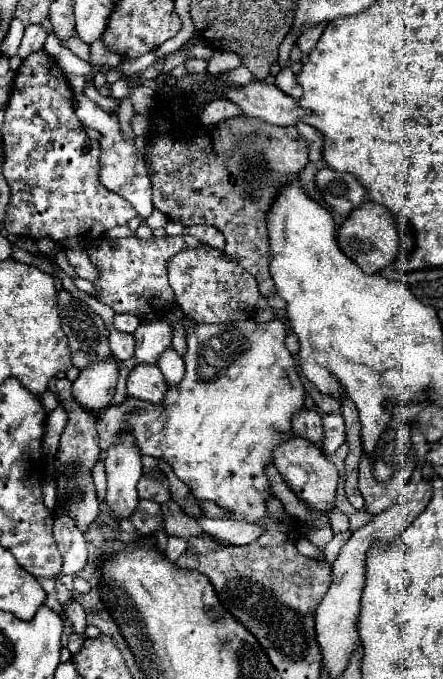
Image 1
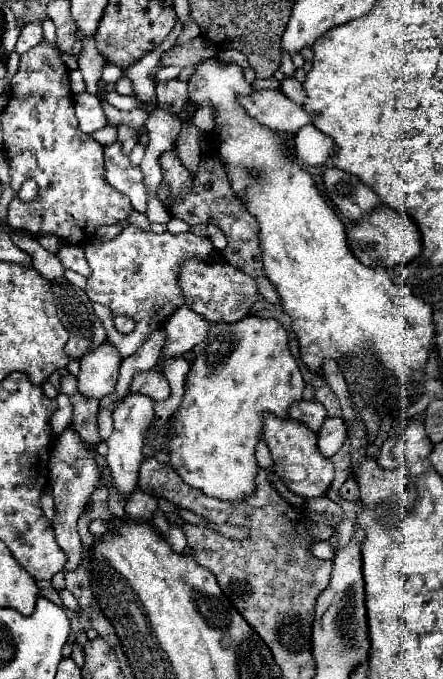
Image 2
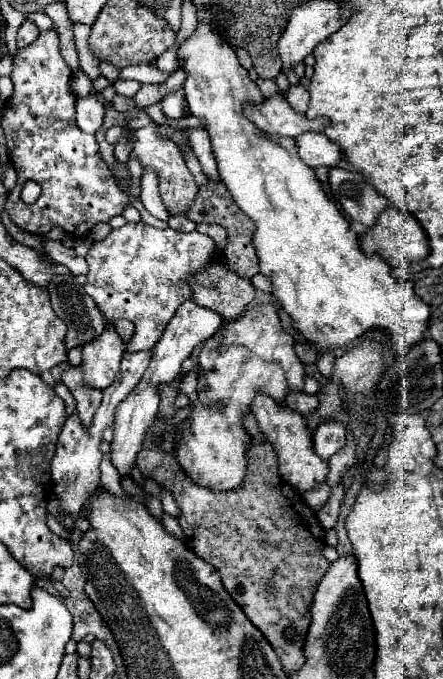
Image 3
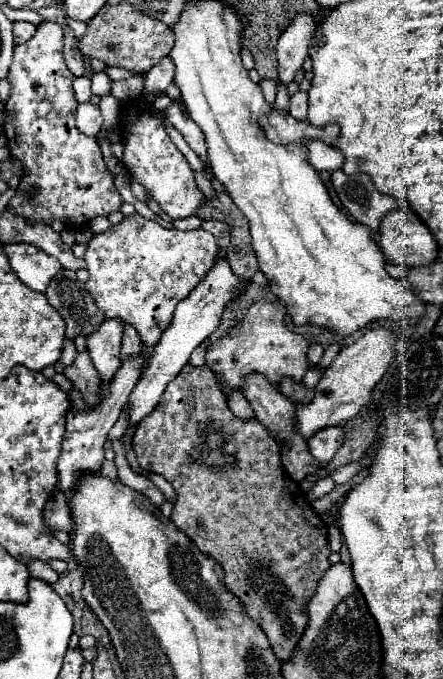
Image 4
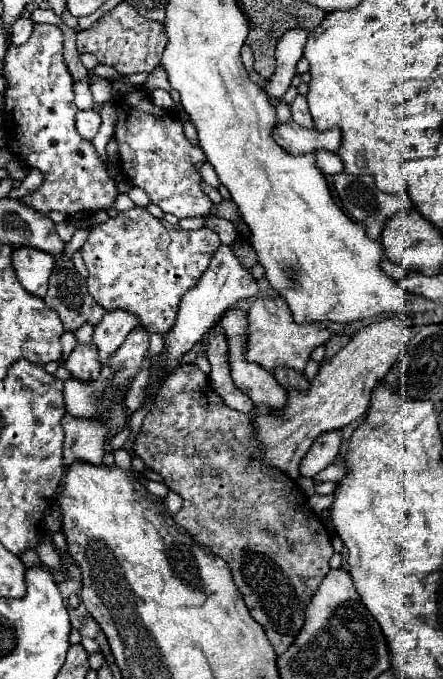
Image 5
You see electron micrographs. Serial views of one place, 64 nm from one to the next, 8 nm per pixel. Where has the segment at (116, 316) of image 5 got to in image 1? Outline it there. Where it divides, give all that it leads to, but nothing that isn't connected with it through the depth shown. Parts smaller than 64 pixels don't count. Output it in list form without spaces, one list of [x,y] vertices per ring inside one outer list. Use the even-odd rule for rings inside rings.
[[[114,356],[90,362],[80,370],[80,376],[72,384],[72,392],[78,404],[96,412],[106,406],[116,390],[118,382],[118,360]]]

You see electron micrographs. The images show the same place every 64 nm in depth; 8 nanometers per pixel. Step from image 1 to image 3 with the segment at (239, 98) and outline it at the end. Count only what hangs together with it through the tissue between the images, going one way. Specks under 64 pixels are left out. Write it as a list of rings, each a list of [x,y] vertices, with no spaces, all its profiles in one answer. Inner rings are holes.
[[[274,96],[264,100],[260,106],[246,108],[246,116],[268,136],[286,136],[296,138],[302,132],[322,132],[328,124],[328,120],[314,118],[308,120],[302,114],[296,114],[286,100]]]

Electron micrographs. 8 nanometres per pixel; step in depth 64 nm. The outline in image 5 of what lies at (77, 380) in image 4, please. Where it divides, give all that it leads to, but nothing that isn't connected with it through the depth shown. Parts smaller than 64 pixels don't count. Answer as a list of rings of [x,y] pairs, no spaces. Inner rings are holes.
[[[76,344],[72,354],[66,358],[64,366],[78,380],[92,380],[100,374],[98,354],[94,352],[94,344]]]

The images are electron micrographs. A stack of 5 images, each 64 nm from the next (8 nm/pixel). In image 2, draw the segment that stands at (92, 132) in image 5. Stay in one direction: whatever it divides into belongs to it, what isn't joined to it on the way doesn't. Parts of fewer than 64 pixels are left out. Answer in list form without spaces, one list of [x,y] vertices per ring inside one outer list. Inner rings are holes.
[[[88,92],[78,94],[74,96],[74,108],[76,108],[76,118],[80,122],[82,132],[92,134],[106,126],[106,116],[104,116],[98,96],[88,94]]]

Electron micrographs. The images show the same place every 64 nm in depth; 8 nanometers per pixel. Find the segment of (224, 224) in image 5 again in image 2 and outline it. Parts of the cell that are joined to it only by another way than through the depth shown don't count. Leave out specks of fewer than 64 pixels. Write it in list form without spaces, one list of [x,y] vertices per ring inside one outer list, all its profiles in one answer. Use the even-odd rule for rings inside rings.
[[[198,224],[198,226],[192,226],[190,232],[200,234],[200,236],[208,236],[212,240],[212,244],[214,244],[216,250],[224,250],[224,246],[226,246],[224,232],[218,226],[214,226],[214,224]]]

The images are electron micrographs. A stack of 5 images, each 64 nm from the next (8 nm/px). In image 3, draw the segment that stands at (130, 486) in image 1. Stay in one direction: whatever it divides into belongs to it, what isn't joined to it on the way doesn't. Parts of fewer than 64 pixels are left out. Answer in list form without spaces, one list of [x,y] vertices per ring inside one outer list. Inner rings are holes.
[[[186,300],[184,304],[180,304],[178,312],[170,320],[170,324],[166,326],[166,332],[162,334],[160,342],[154,346],[150,366],[146,368],[142,380],[138,382],[134,392],[130,392],[128,398],[116,410],[114,442],[112,442],[112,464],[118,468],[120,476],[130,474],[130,470],[132,470],[132,466],[136,462],[136,454],[142,448],[146,428],[156,418],[158,404],[160,404],[160,386],[166,384],[166,382],[176,380],[176,376],[180,374],[182,362],[192,354],[192,350],[198,344],[202,344],[210,336],[214,336],[216,330],[218,330],[218,314],[216,312],[210,312],[208,308],[202,308],[202,306],[194,304],[194,300]]]

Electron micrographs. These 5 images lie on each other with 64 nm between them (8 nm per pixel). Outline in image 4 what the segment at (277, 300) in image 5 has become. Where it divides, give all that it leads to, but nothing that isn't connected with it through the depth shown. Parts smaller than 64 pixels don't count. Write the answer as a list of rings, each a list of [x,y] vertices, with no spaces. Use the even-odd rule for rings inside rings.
[[[258,300],[254,302],[246,316],[228,330],[220,342],[208,346],[206,362],[212,372],[216,372],[222,382],[226,382],[230,388],[240,388],[242,376],[250,372],[264,374],[272,384],[278,384],[282,376],[292,376],[296,382],[302,382],[302,376],[308,368],[306,352],[312,346],[310,338],[306,334],[292,332],[286,322],[286,306],[280,300]]]

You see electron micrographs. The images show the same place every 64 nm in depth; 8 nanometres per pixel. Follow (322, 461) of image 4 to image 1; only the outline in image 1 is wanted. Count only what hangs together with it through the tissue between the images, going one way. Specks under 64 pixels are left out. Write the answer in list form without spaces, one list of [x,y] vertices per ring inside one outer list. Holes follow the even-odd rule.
[[[324,414],[324,442],[322,442],[322,452],[334,454],[346,440],[344,434],[344,418],[342,414]]]

